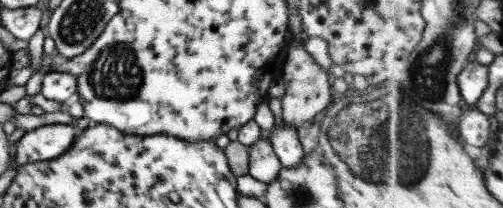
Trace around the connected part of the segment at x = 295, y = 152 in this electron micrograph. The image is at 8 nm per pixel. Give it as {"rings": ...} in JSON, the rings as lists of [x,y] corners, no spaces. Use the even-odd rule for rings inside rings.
{"rings":[[[283,124],[280,128],[272,127],[269,144],[282,168],[296,168],[304,160],[304,154],[295,128]]]}

